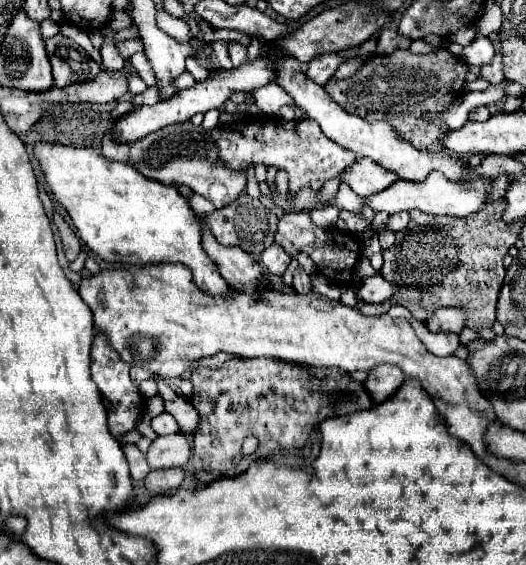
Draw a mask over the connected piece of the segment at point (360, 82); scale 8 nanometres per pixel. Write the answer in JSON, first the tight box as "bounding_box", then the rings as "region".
{"bounding_box":[324,49,466,149],"region":[[[398,49],[390,55],[372,55],[356,77],[330,79],[324,89],[348,113],[356,113],[368,121],[384,119],[394,125],[400,137],[410,141],[417,149],[432,149],[440,147],[436,141],[444,135],[446,127],[422,127],[418,123],[418,115],[424,111],[444,111],[450,107],[464,91],[466,71],[466,63],[448,49],[438,49],[428,55],[414,55],[406,49]]]}

